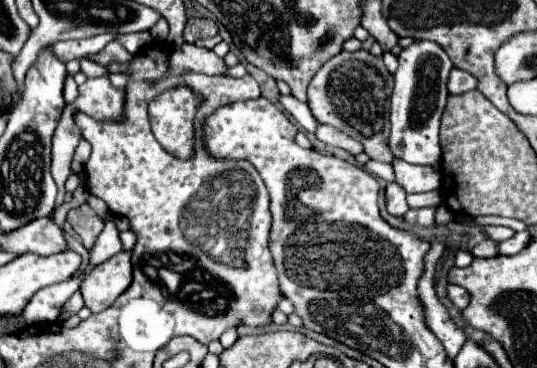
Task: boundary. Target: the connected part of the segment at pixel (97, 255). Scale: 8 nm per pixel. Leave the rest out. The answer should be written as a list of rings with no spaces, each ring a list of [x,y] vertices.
[[[113,216],[105,218],[105,228],[103,232],[99,234],[99,238],[95,240],[93,248],[89,248],[89,260],[87,260],[87,266],[97,266],[105,260],[109,260],[113,254],[121,252],[121,240],[119,240],[119,230],[115,226],[115,220]]]

